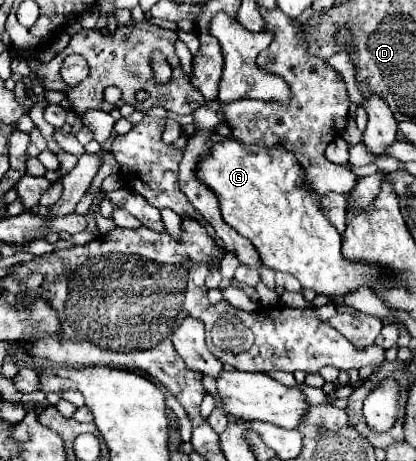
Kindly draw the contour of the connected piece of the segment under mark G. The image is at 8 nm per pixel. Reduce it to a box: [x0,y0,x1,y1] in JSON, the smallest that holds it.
[195,138,379,294]

